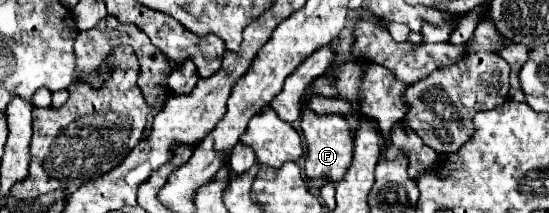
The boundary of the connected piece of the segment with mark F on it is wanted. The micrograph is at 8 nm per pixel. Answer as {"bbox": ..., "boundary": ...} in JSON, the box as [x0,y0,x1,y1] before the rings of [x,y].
{"bbox":[301,112,353,182],"boundary":[[[301,112],[301,130],[307,142],[307,162],[305,162],[305,176],[307,178],[327,178],[329,182],[341,180],[351,164],[353,158],[353,140],[349,134],[347,118],[339,114],[317,116],[313,112]]]}

